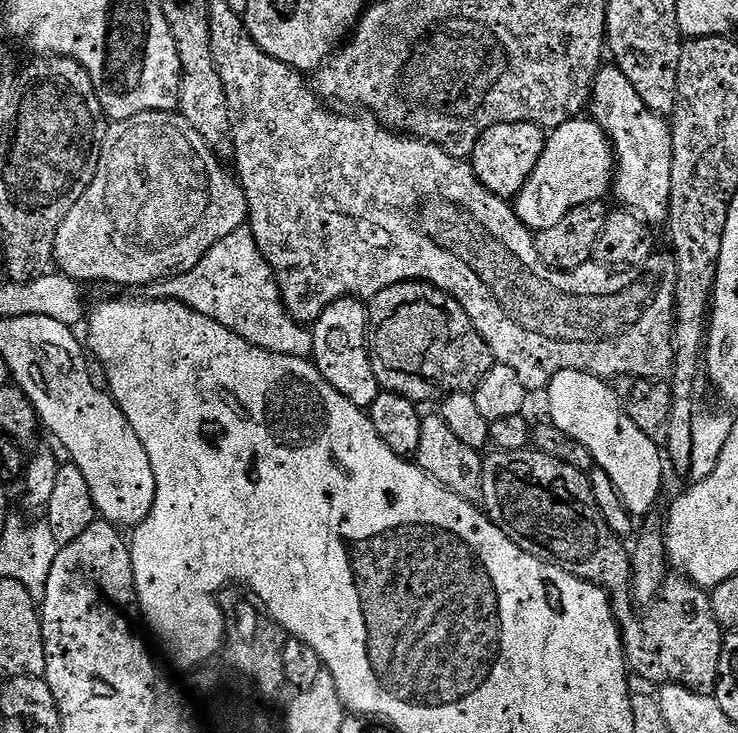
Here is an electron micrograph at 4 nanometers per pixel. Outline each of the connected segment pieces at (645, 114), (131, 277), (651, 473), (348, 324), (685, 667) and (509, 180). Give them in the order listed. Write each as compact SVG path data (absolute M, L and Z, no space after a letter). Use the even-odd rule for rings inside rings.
M617 66L601 67L590 97L590 116L600 125L614 153L614 196L645 225L663 225L672 193L672 126L638 98L634 86Z
M143 112L137 116L131 116L129 120L122 120L111 125L112 129L104 136L104 141L99 141L98 155L94 160L94 171L87 181L82 198L73 208L68 209L62 217L56 241L54 242L54 264L63 275L77 282L84 280L97 280L100 284L125 284L128 288L136 288L139 284L159 285L161 282L171 280L174 276L181 276L190 271L222 238L234 234L234 230L245 227L248 222L248 203L246 194L240 187L240 181L231 171L224 172L225 165L206 146L203 138L195 132L189 124L184 123L184 117L171 112Z
M562 370L548 384L546 395L552 427L563 432L567 439L576 441L590 460L592 455L593 462L608 475L621 502L634 515L647 517L660 496L666 460L661 445L638 430L627 417L620 406L617 389L607 379L592 376L589 372Z
M360 298L335 300L317 318L311 334L310 359L320 371L320 377L331 388L338 390L338 394L350 398L354 406L365 410L371 409L382 389L378 378L374 378L374 370L370 366L368 357L368 309L365 301Z
M686 578L676 579L680 580L665 579L659 596L643 613L648 620L644 634L636 642L622 640L622 654L630 654L626 664L635 675L655 686L681 684L692 692L708 694L716 686L722 629L712 613L709 593Z
M499 124L487 128L480 135L480 141L474 146L470 157L472 169L480 179L480 185L501 200L511 201L530 178L534 166L538 166L544 153L545 139L545 129L537 124Z

